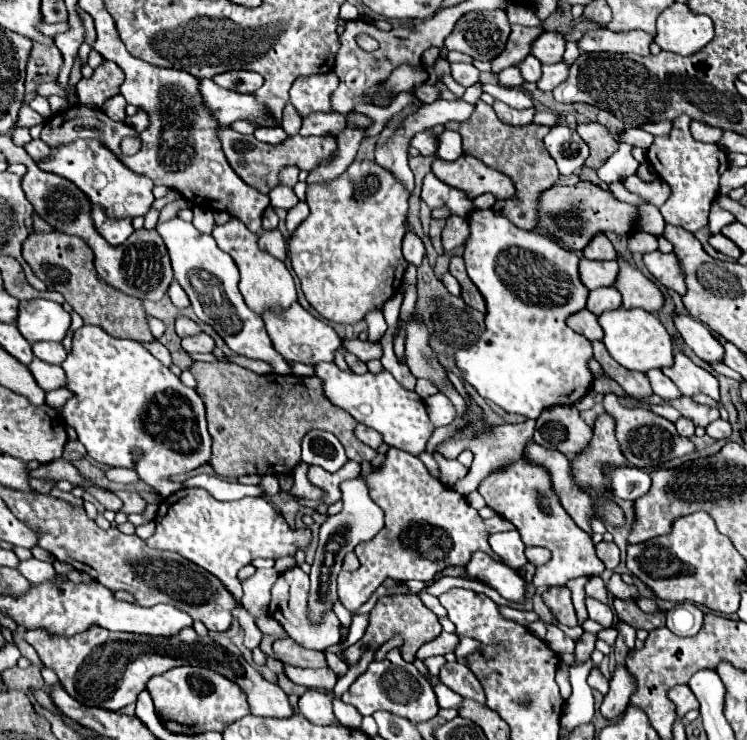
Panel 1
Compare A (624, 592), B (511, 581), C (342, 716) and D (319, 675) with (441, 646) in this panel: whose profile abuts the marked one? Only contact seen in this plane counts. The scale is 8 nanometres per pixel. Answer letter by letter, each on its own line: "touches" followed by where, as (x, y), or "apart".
A: apart
B: apart
C: apart
D: apart

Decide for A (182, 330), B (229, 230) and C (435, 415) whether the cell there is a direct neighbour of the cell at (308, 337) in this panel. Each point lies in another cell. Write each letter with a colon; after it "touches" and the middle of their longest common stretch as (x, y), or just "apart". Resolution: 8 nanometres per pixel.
A: apart
B: touches (279, 314)
C: apart

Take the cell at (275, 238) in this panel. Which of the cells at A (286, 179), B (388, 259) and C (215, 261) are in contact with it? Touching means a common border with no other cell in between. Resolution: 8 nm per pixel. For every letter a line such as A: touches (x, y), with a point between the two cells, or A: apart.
A: apart
B: touches (287, 248)
C: apart

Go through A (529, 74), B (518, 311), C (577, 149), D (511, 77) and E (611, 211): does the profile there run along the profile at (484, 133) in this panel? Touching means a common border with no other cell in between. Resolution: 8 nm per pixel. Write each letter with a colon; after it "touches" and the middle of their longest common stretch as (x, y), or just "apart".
A: apart
B: touches (515, 224)
C: touches (549, 153)
D: apart
E: touches (536, 203)

